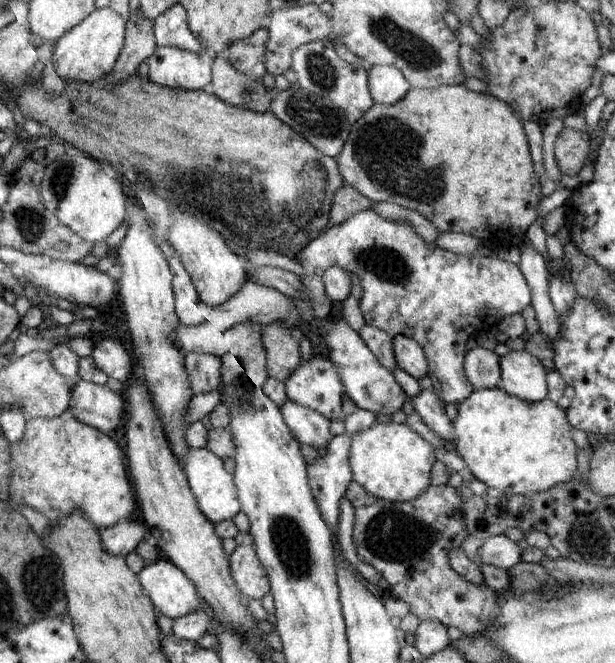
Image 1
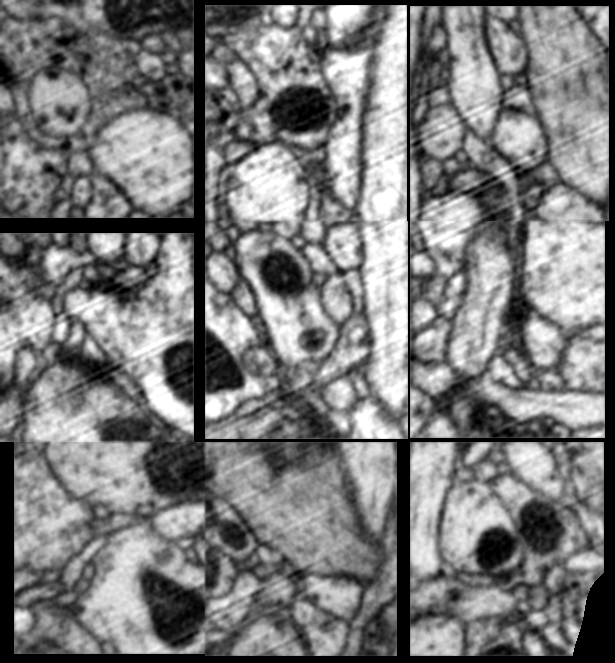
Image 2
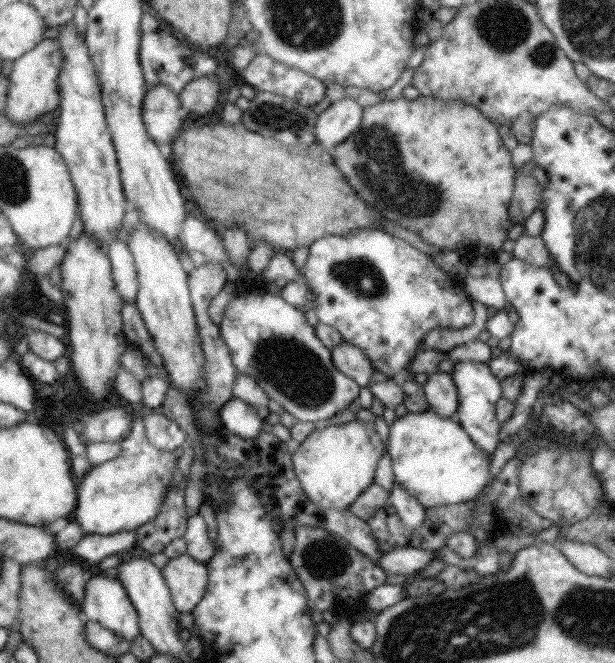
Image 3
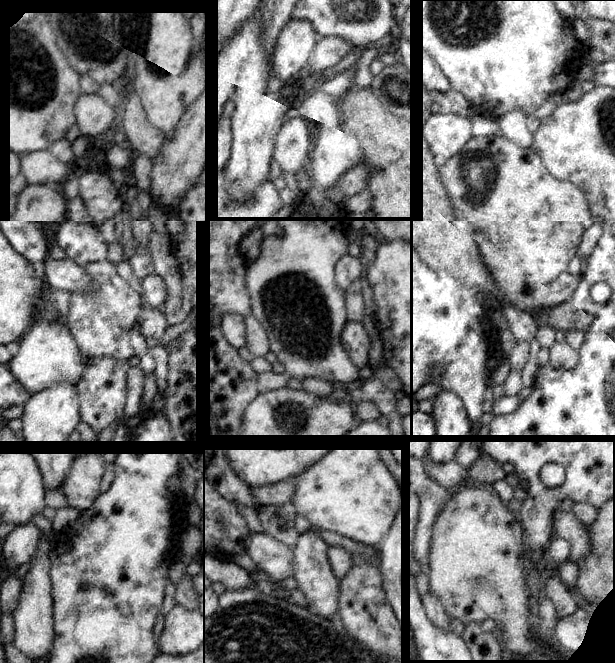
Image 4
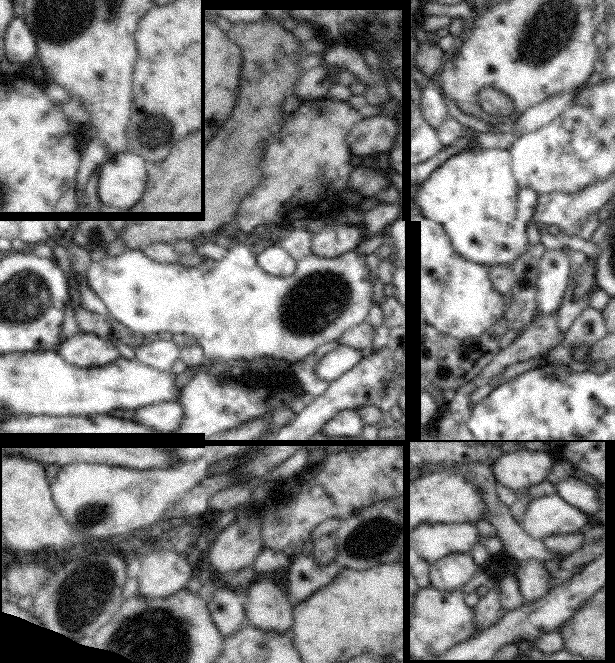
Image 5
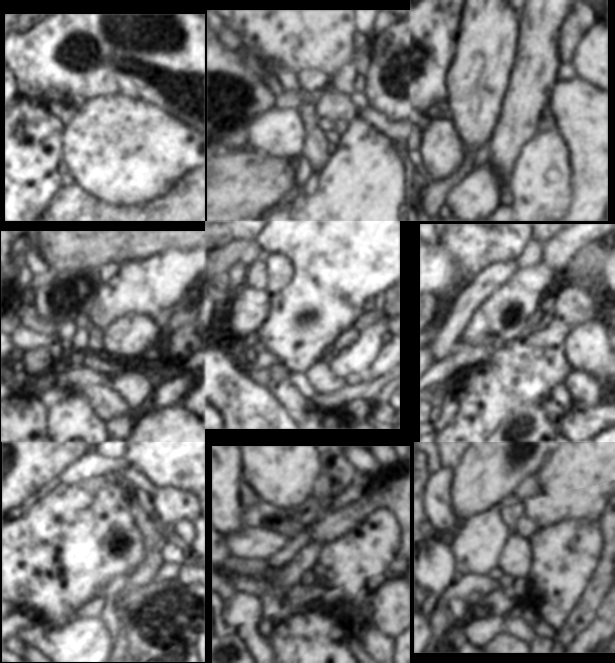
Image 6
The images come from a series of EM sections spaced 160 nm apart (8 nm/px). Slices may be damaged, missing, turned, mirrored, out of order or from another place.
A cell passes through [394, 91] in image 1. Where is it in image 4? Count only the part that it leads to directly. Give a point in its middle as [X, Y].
[447, 135]

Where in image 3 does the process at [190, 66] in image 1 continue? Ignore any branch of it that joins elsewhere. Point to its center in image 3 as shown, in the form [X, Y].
[163, 110]

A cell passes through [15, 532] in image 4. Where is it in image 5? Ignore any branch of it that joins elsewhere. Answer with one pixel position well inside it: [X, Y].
[578, 492]

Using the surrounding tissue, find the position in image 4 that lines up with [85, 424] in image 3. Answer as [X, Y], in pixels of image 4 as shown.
[82, 277]

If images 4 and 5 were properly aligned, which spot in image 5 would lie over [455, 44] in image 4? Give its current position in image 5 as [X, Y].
[30, 186]

